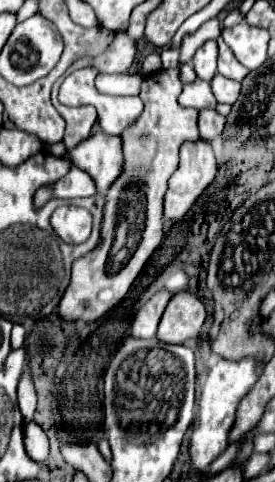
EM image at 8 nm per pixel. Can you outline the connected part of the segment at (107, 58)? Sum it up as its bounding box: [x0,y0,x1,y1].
[72,32,136,72]

